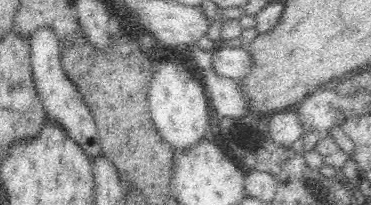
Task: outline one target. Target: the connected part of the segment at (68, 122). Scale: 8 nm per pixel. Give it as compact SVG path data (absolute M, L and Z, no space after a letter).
M44 26L36 32L36 36L29 41L29 45L33 83L42 103L46 121L51 120L63 128L66 136L73 140L91 161L96 160L98 156L101 156L98 131L88 107L81 99L82 95L64 74L64 69L61 67L60 43L57 37L47 26Z

